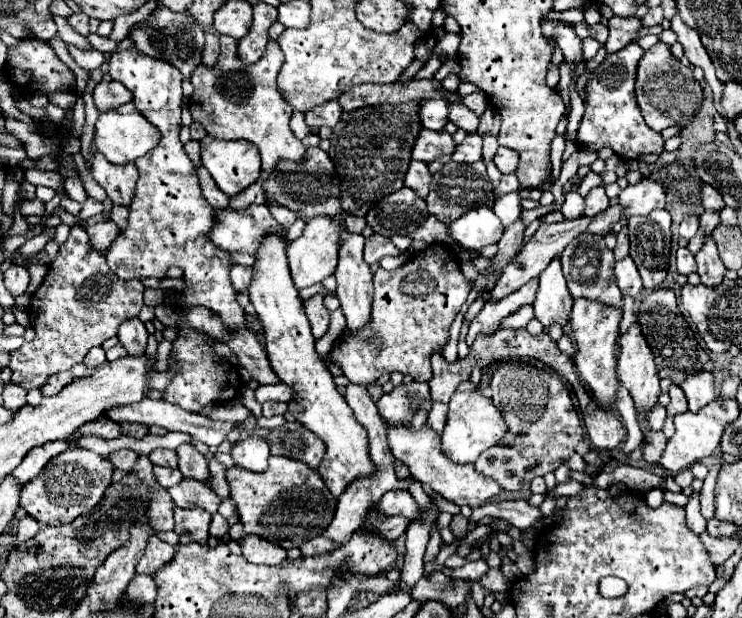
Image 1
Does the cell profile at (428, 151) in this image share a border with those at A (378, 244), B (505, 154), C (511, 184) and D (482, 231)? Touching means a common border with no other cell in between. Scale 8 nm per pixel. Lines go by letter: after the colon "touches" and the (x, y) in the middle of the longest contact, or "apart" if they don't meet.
A: apart
B: apart
C: apart
D: apart

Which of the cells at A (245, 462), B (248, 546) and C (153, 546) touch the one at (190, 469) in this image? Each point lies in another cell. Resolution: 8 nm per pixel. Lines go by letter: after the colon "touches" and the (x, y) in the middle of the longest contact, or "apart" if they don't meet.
A: apart
B: apart
C: apart

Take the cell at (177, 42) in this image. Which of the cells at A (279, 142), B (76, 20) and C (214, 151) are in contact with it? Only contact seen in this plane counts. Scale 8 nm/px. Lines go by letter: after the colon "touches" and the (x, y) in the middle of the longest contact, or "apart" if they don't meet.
A: touches (193, 71)
B: apart
C: apart

